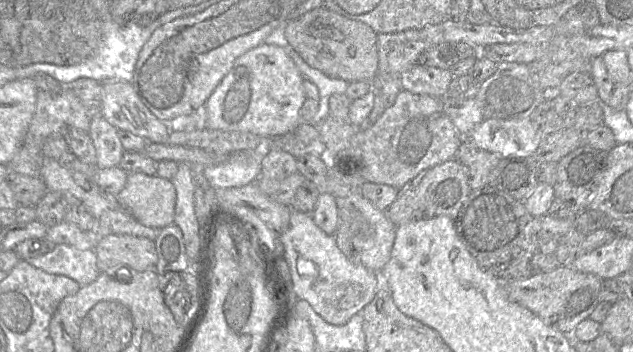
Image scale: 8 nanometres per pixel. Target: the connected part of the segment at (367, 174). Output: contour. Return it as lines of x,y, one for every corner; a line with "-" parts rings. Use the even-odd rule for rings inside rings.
401,90
394,104
369,128
358,129
362,177
400,190
419,173
456,156
463,137
445,114
444,98

